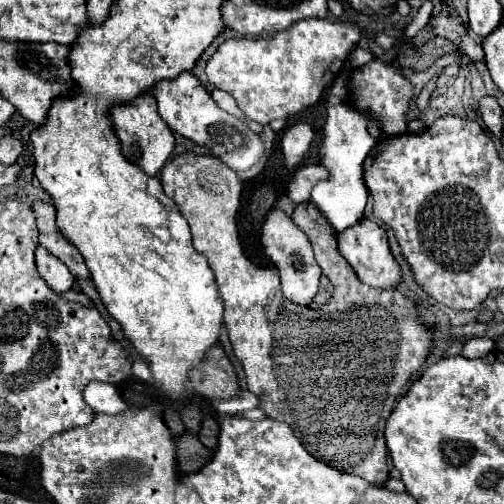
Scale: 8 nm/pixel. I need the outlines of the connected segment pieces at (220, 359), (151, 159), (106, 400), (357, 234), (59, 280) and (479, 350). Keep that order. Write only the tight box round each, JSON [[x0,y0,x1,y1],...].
[[191,346,241,400],[113,94,175,176],[83,380,127,414],[337,218,403,290],[35,246,73,294],[463,338,495,358]]

